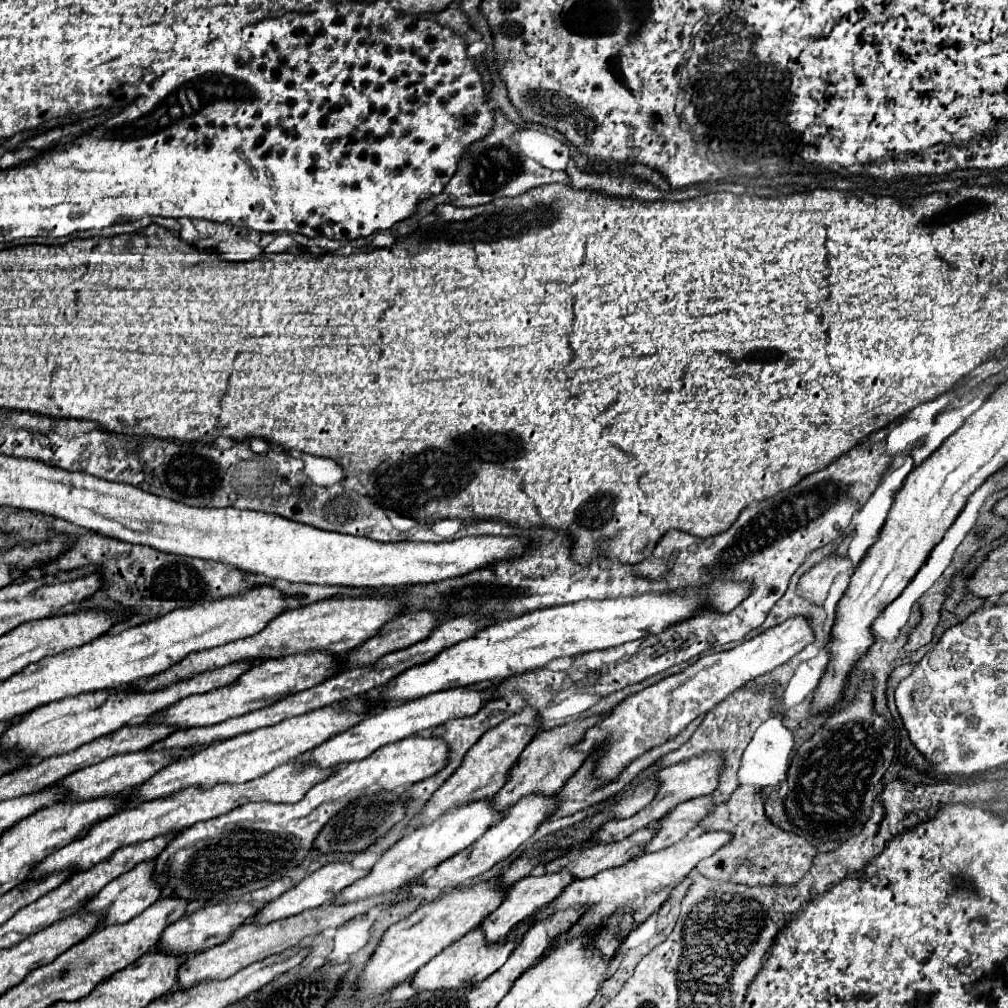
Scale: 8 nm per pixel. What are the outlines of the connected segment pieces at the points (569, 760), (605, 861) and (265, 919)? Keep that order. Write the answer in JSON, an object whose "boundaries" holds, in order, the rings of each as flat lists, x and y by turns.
{"boundaries":[[[591,716,585,720,577,720,577,722,569,722,545,732,539,732,529,746,521,752,517,764,509,770,507,782,501,788,501,792,497,792,491,798,491,808,495,812,505,812,509,806,517,804,523,796,529,794,541,794,541,796,553,796,561,790,561,786,565,784,565,780,569,780,569,776,573,776,577,772,577,768,581,766,581,762,587,758,583,752,575,752,573,744,577,744,583,738,583,732,593,726,601,716]],[[643,828,627,836,625,840,613,844,589,844,583,856,569,860,569,864,561,870,571,872,573,878,595,876,597,872,629,862,633,856,641,852,641,848,651,840,651,836,653,836,653,828]],[[333,862,333,864,325,864,323,868,315,870,313,874,309,874,307,878,303,878,295,888,283,892,279,898,267,902,265,906,261,906,257,910,257,914,253,916,253,924,269,924,273,920,281,920,281,918,287,918,287,916,293,916,293,914,301,914,305,910,311,910,311,908,319,908,321,904,333,900,335,894,339,894,345,886,353,884,355,880,359,880,361,876,365,876,367,870,355,870,351,868,351,864,341,864,341,862]]]}

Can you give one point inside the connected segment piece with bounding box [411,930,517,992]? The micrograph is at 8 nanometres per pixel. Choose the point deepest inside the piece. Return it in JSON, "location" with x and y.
{"location":[469,960]}

